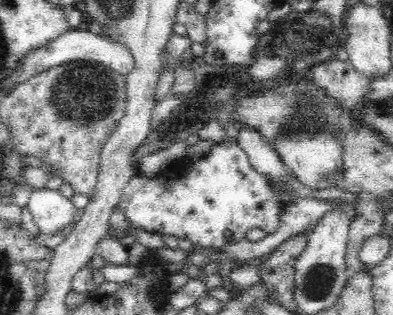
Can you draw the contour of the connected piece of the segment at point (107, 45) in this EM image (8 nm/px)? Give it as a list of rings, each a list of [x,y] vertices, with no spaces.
[[[69,29],[65,34],[60,35],[56,41],[49,43],[48,47],[44,47],[44,49],[41,49],[38,53],[30,55],[30,58],[24,61],[22,74],[17,75],[18,83],[28,76],[45,70],[47,67],[56,67],[57,65],[72,63],[74,61],[99,63],[106,69],[111,69],[114,73],[122,75],[122,77],[125,77],[128,73],[132,73],[132,69],[134,69],[133,56],[123,45],[114,43],[100,34],[92,34],[92,32],[84,30]]]

